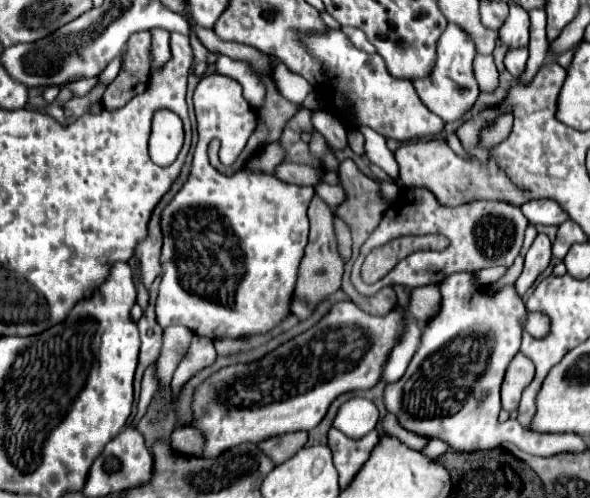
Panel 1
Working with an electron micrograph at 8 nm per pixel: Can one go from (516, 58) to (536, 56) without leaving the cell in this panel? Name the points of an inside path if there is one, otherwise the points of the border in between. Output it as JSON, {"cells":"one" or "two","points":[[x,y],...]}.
{"cells":"two","points":[[514,78],[517,78],[519,74],[522,74],[523,70],[525,69],[525,66],[527,66],[527,62],[529,60],[528,48]]}

